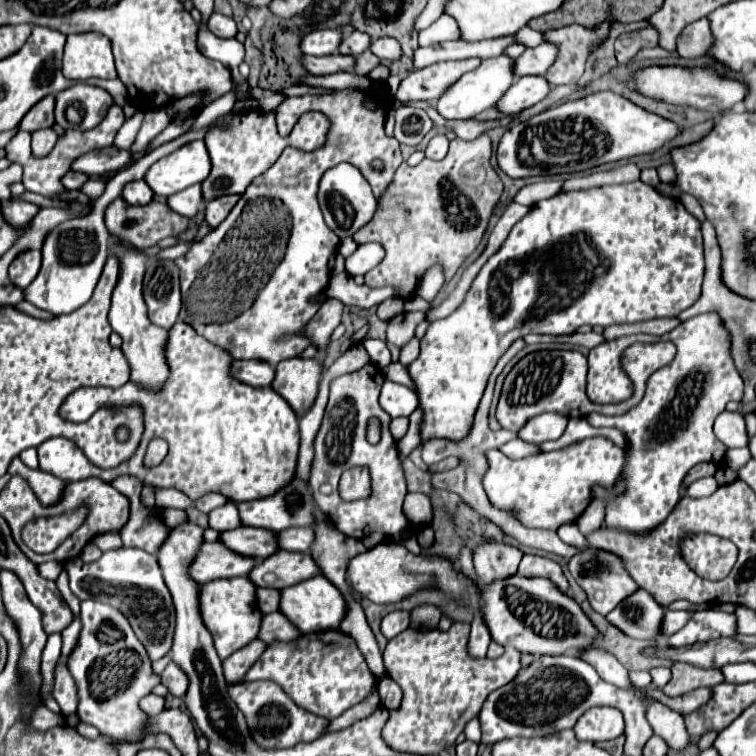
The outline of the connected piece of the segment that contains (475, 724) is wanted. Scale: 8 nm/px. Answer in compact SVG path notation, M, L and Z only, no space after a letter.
M473 718L467 726L465 726L465 736L467 736L467 740L471 740L471 742L481 742L481 728L479 728L479 720L477 718Z

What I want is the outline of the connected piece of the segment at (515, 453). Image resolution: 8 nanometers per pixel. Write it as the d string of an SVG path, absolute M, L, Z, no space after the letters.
M515 438L515 440L507 442L507 444L503 444L499 450L501 450L507 458L525 458L525 456L533 456L533 454L541 452L541 450L537 448L537 444L523 442L521 438Z

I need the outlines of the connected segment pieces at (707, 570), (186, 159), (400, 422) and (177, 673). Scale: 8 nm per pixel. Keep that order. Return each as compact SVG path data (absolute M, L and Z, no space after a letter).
M695 534L683 542L683 554L693 572L705 580L723 580L737 562L737 546L717 536Z
M193 140L157 160L145 174L145 182L159 196L177 194L193 184L201 184L211 172L211 160L203 140Z
M399 417L391 421L389 430L395 440L401 439L407 432L409 425L408 417Z
M173 662L163 670L161 682L163 682L163 684L169 688L169 692L175 694L175 696L185 696L185 694L187 694L189 678L187 678L187 674L185 674L179 666L175 666Z

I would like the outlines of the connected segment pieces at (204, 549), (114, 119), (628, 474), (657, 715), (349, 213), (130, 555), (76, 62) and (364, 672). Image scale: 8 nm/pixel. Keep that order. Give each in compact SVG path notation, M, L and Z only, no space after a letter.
M211 542L201 546L197 562L191 566L191 574L199 584L207 584L217 578L249 576L249 572L259 564L257 558L237 554L229 550L223 542Z
M113 104L113 106L109 108L107 116L103 118L103 122L101 122L99 126L95 126L93 130L87 130L87 132L65 130L65 132L57 138L53 150L51 150L45 158L33 156L33 152L31 152L31 134L19 130L19 132L15 134L15 138L5 146L7 158L9 158L11 162L17 162L17 164L23 166L23 186L25 186L25 190L37 192L37 194L41 194L41 196L45 196L45 198L51 198L51 200L61 202L61 200L63 200L61 194L67 192L61 180L63 180L63 176L71 170L71 164L73 164L81 154L87 154L87 152L93 152L93 150L99 150L99 148L113 146L113 140L115 140L115 136L117 136L117 132L119 132L119 128L121 128L123 122L125 122L123 110Z
M717 312L685 320L661 338L635 334L603 342L589 354L589 370L611 366L609 372L613 374L615 370L613 378L625 378L621 354L635 342L657 340L671 340L677 346L677 356L671 364L649 376L643 402L621 418L609 418L603 414L589 414L587 418L595 428L621 430L627 442L625 466L619 478L625 482L625 492L615 496L613 488L605 486L593 486L591 490L593 498L605 502L605 524L621 530L651 530L661 524L681 498L685 472L699 462L709 462L721 468L727 454L727 446L713 434L713 422L725 410L727 402L731 402L731 382L737 382L737 368L731 358L731 334Z
M645 698L645 716L647 716L653 732L657 736L661 736L671 748L681 750L691 740L685 730L683 718L677 712L673 712L671 708L667 708L665 704L661 704L653 698Z
M341 162L341 164L329 168L323 174L323 178L319 182L317 200L319 200L319 208L323 212L323 218L325 218L327 226L333 232L337 232L339 238L353 236L361 226L365 226L365 222L371 220L371 216L377 208L377 200L373 196L373 190L371 190L369 182L361 174L361 170L357 170L349 162Z
M117 548L105 552L97 562L85 564L81 558L69 560L65 564L71 592L79 600L99 600L111 604L113 608L121 610L123 616L129 620L133 632L147 648L153 660L163 658L171 650L173 642L173 628L175 628L175 614L171 594L163 582L161 568L157 558L141 548Z
M97 32L67 36L63 52L63 76L71 80L117 78L109 38Z
M327 630L325 634L305 634L297 642L269 644L243 680L273 680L285 688L297 706L333 720L361 702L375 686L377 676L369 670L351 636L339 630Z

